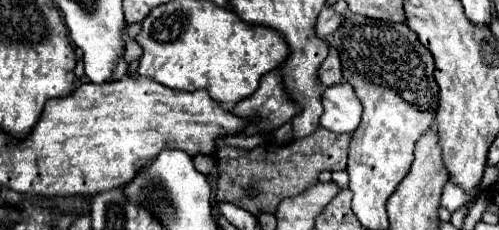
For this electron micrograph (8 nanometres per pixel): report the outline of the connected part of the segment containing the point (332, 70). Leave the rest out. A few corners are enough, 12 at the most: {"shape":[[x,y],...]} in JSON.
{"shape":[[334,46],[320,66],[324,86],[342,82],[342,66]]}

